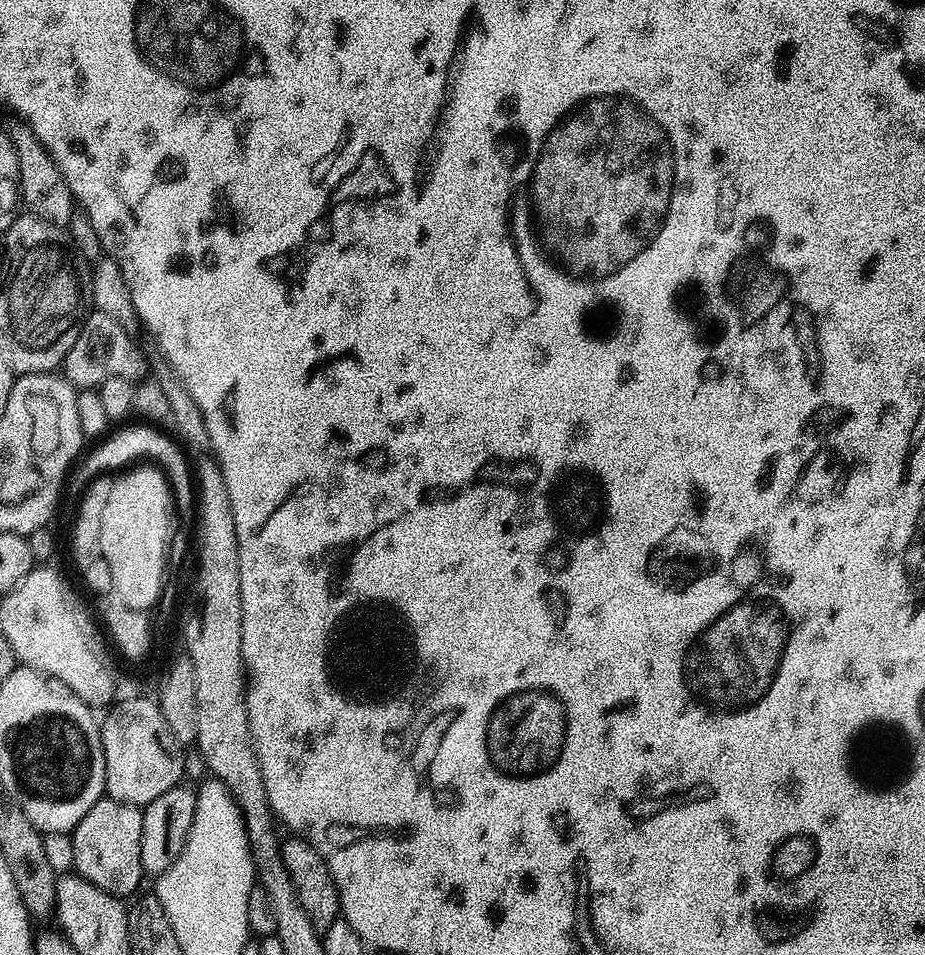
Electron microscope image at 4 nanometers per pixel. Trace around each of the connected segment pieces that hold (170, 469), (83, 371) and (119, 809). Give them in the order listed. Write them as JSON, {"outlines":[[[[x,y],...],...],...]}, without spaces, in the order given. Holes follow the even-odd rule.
{"outlines":[[[[136,422],[136,425],[131,424],[123,425],[122,428],[115,432],[109,433],[102,441],[99,441],[88,454],[77,463],[75,470],[71,473],[71,476],[67,479],[64,493],[62,496],[63,504],[57,511],[56,520],[62,525],[69,527],[73,521],[75,515],[75,507],[80,501],[86,488],[92,483],[92,477],[98,475],[101,471],[106,470],[120,470],[129,467],[131,464],[146,461],[158,465],[169,481],[169,487],[172,493],[175,509],[177,513],[184,516],[191,517],[194,512],[194,505],[196,502],[196,494],[194,491],[194,480],[192,477],[192,470],[189,464],[186,462],[186,458],[183,452],[177,448],[174,444],[175,439],[173,437],[168,438],[164,434],[160,434],[150,424],[142,422]],[[76,472],[76,473],[75,473]],[[68,504],[73,504],[71,507]]],[[[95,310],[89,312],[80,327],[78,338],[74,338],[74,346],[70,346],[70,354],[66,354],[62,365],[62,375],[73,388],[99,389],[102,382],[112,376],[122,380],[139,381],[146,372],[146,361],[141,345],[110,314],[102,314]]],[[[102,798],[97,804],[90,806],[86,818],[82,818],[82,822],[78,822],[76,829],[70,833],[74,842],[75,875],[98,886],[98,890],[106,890],[106,894],[111,896],[125,898],[124,896],[133,895],[136,892],[139,879],[145,874],[142,866],[143,817],[143,811],[137,805],[123,804],[117,800]]]]}

